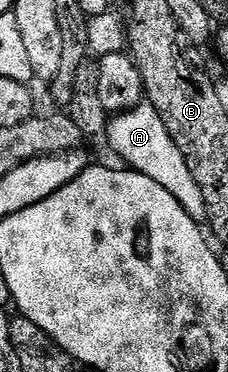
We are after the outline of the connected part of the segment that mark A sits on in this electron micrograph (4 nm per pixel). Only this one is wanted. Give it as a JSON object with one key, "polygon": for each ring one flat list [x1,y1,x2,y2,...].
{"polygon":[[147,102,131,108,128,112,113,115,108,122,106,141,125,160,127,167,133,172,141,172,147,178,158,182,169,194,174,194,178,202,197,222,207,221,206,202,202,198,202,190,198,190,198,182,194,182,194,174,186,166,186,158,174,146,174,138,166,130,166,122,154,110,154,106]]}

